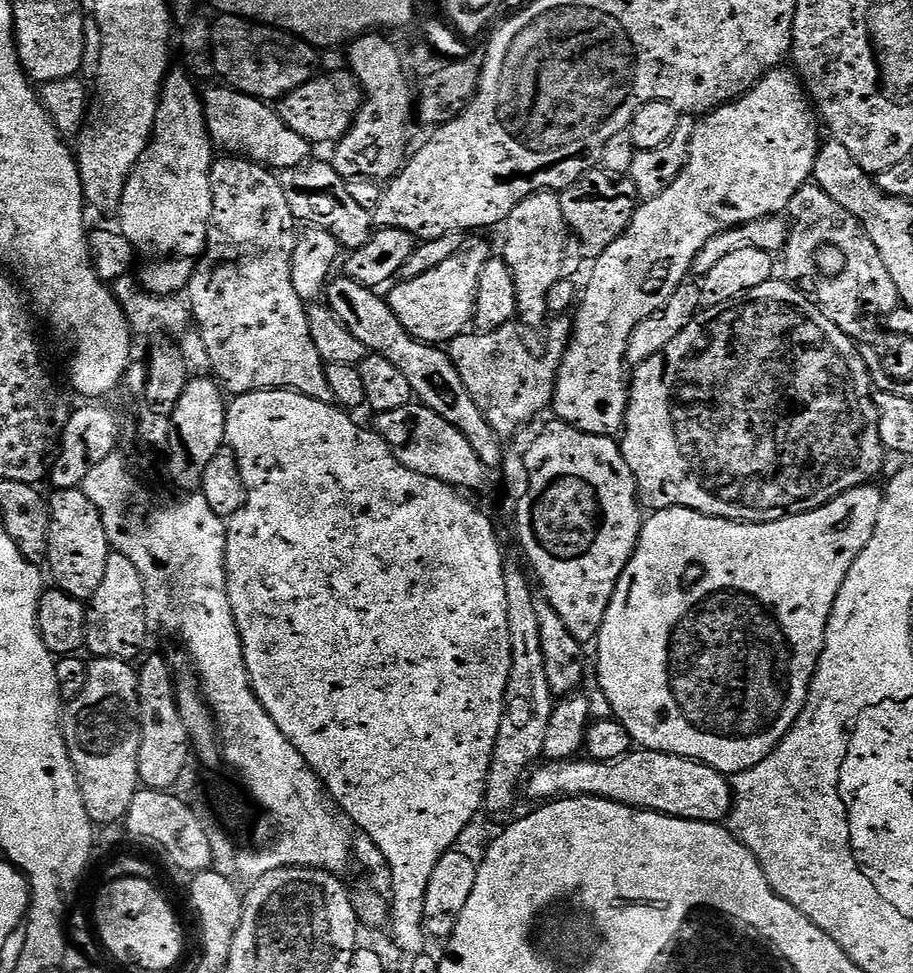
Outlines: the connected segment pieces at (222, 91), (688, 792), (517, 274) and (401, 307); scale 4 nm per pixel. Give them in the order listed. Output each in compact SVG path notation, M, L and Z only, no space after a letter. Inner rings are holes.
M219 87L203 89L202 99L204 102L204 121L208 123L208 136L221 153L253 160L255 164L263 164L269 170L298 168L309 163L310 145L308 140L302 138L302 134L294 134L294 130L290 130L290 126L286 126L286 122L282 122L279 111L271 103L255 96L242 94L234 88Z
M633 750L620 760L598 762L577 758L563 764L545 763L527 777L526 792L536 802L551 802L570 796L597 796L646 812L661 812L679 820L720 824L732 815L732 786L725 773L696 760L665 752Z
M539 192L518 202L518 206L514 206L508 216L504 230L502 258L506 266L510 266L510 274L514 274L514 290L518 298L516 315L519 323L525 329L543 329L550 316L548 295L554 282L562 278L563 252L570 235L568 223L562 214L559 195L554 192Z
M484 240L469 248L468 245L461 247L460 251L446 258L442 266L434 266L434 270L426 274L418 274L418 278L393 283L386 292L390 310L394 310L398 322L402 322L414 339L421 340L423 344L447 345L456 336L465 335L467 328L464 327L473 323L478 282L489 258L488 244Z

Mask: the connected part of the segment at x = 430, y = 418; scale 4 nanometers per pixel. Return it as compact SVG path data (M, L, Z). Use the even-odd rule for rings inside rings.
M413 402L399 410L377 412L374 419L375 432L388 443L394 458L398 458L398 462L402 462L406 470L414 470L426 478L446 482L457 490L483 486L486 469L482 458L474 454L474 446L466 442L458 426L450 426L446 418L438 418L438 414L434 414L434 410L430 410L425 404Z

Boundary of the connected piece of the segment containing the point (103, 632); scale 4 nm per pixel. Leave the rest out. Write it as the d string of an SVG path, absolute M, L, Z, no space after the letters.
M109 551L102 586L98 586L98 590L94 590L92 599L86 604L88 609L86 618L87 651L92 651L91 655L96 658L139 661L145 651L143 648L148 644L150 621L146 614L147 601L146 586L142 582L142 574L138 574L134 562L130 562L130 558L126 558L126 554Z

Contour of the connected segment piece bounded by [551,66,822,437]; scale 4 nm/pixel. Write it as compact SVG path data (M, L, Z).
M781 66L777 68L775 72L769 72L764 79L758 81L753 88L744 96L741 96L739 100L731 104L726 104L724 107L718 108L716 111L710 112L707 116L703 117L696 125L694 138L690 142L688 160L684 164L684 169L678 174L678 178L674 178L674 182L671 186L666 190L662 190L662 194L658 194L653 200L643 201L643 203L637 207L635 214L632 215L632 220L629 222L626 231L618 237L607 250L599 253L599 255L595 257L596 265L593 266L592 273L588 276L588 285L586 285L585 288L583 285L582 299L575 309L575 312L577 312L576 316L574 315L572 338L568 346L568 351L565 352L564 360L560 363L560 369L556 375L556 389L552 395L551 411L553 413L556 412L555 419L559 421L559 423L574 426L586 434L615 437L617 433L623 429L624 415L628 412L629 385L626 383L626 372L624 376L624 368L626 369L630 334L634 334L638 322L648 320L655 312L659 312L665 302L672 297L674 290L678 290L678 286L689 279L688 271L691 270L692 264L694 268L694 265L699 261L700 252L715 236L720 236L726 230L737 228L746 222L754 222L758 218L766 218L773 214L783 213L788 207L790 198L794 198L794 194L798 194L798 190L803 184L809 183L809 181L812 180L814 162L816 161L817 154L820 152L820 145L822 143L822 132L818 127L818 116L814 111L813 105L810 103L810 97L805 85L795 71L789 70L789 72L787 72L786 69L787 67Z

